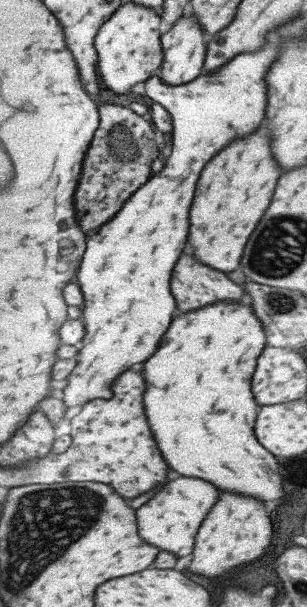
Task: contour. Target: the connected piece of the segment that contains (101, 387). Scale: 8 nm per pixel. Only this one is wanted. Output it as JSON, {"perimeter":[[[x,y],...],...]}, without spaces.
{"perimeter":[[[228,62],[216,68],[214,72],[199,75],[182,85],[164,85],[159,76],[150,76],[144,84],[144,94],[148,99],[162,105],[170,115],[172,123],[170,137],[172,141],[170,155],[164,160],[164,166],[157,173],[140,185],[116,215],[104,222],[100,228],[85,233],[85,250],[81,257],[79,270],[76,271],[76,284],[82,294],[81,317],[84,322],[84,337],[80,339],[76,353],[76,365],[66,375],[67,384],[60,391],[64,411],[94,398],[109,398],[110,384],[130,365],[148,359],[162,333],[170,323],[170,315],[176,309],[176,303],[170,295],[168,281],[172,267],[180,257],[182,247],[186,245],[188,235],[188,207],[192,203],[196,182],[200,171],[213,156],[220,151],[220,119],[228,111]]]}

